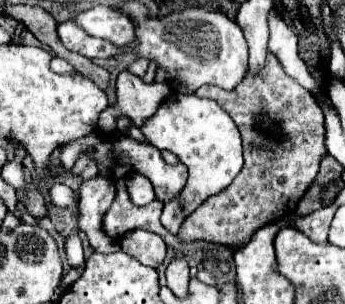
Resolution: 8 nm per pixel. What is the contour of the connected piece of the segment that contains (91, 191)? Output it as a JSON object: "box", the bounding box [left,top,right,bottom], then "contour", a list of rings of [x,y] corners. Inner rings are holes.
{"box":[79,175,119,253],"contour":[[[101,175],[85,179],[79,185],[79,229],[87,233],[91,247],[97,253],[119,251],[119,243],[111,243],[101,231],[101,219],[111,207],[115,197],[115,183]]]}

